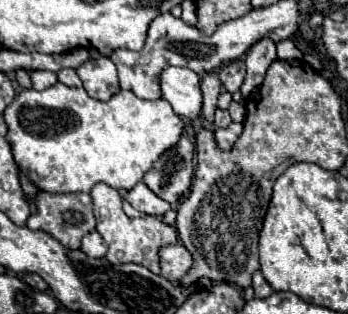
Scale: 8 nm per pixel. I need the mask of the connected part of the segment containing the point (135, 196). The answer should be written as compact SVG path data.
M139 182L129 192L123 192L123 198L129 200L135 210L149 214L149 216L163 216L171 208L169 202L163 202L159 196L155 196L151 190L147 190L147 186L143 186L143 182Z

